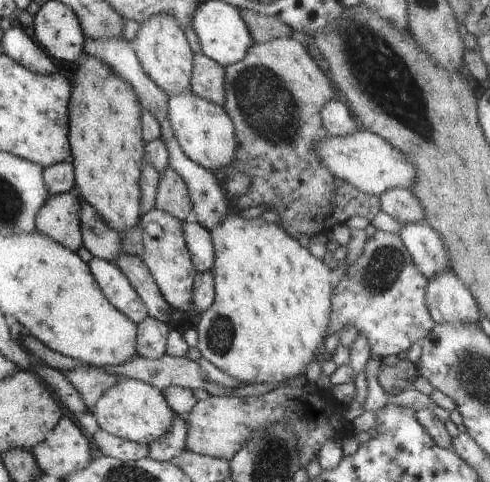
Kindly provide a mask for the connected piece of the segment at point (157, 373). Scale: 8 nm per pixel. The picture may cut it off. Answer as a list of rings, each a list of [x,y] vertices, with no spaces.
[[[163,355],[158,359],[140,357],[117,366],[104,366],[107,374],[125,376],[127,379],[140,380],[163,392],[169,386],[185,387],[189,390],[205,390],[207,395],[228,396],[229,389],[205,380],[205,374],[197,361],[185,357]]]

